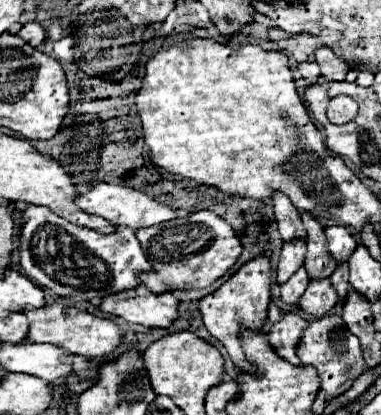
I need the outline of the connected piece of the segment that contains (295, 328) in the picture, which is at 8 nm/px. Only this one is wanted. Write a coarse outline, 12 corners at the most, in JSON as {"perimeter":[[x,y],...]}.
{"perimeter":[[295,313],[273,325],[269,345],[295,367],[297,341],[309,321]]}

